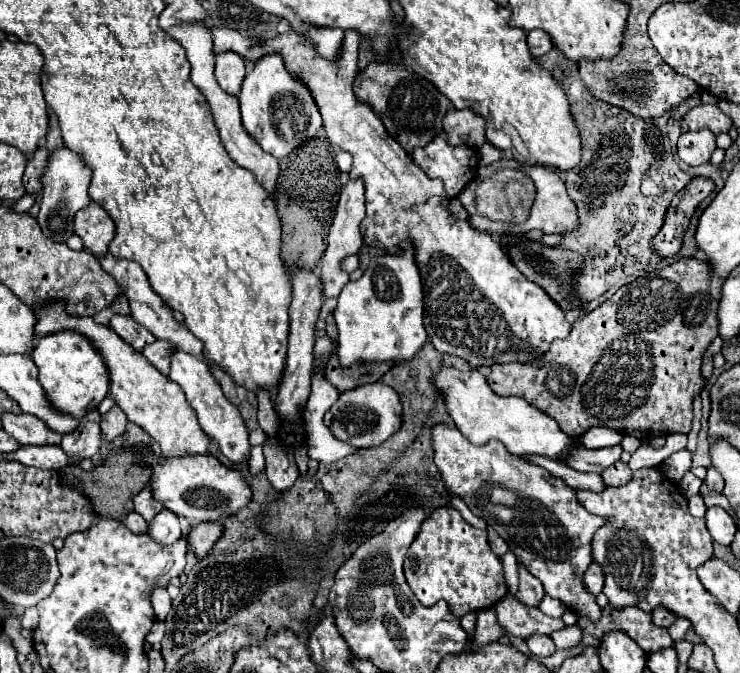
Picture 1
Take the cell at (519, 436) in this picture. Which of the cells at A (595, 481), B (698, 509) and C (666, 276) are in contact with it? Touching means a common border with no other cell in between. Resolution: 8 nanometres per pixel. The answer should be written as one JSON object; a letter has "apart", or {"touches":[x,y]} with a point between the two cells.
{"A":{"touches":[543,455]},"B":"apart","C":{"touches":[530,404]}}

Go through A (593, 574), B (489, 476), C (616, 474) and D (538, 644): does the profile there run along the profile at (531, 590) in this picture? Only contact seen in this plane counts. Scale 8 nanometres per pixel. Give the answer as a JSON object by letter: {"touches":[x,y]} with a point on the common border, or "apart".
{"A":"apart","B":{"touches":[534,576]},"C":"apart","D":"apart"}

